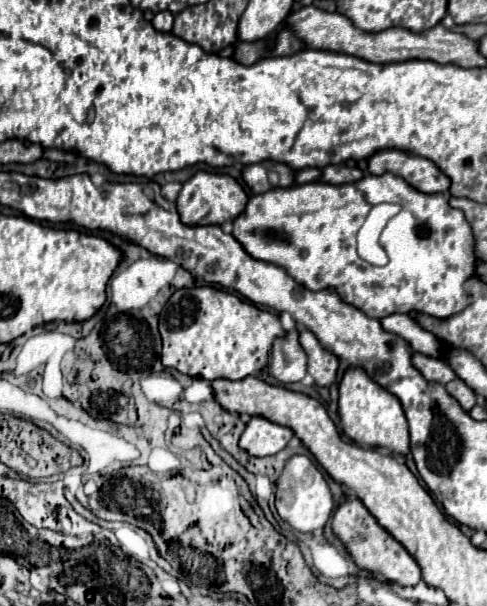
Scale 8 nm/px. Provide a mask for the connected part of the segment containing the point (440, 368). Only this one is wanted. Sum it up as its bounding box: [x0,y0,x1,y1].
[411,352,455,384]

